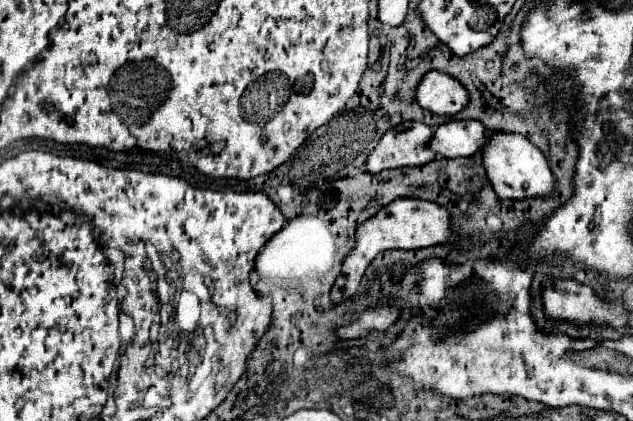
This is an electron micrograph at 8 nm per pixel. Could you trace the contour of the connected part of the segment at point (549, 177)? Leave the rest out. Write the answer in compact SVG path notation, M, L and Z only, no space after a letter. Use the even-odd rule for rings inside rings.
M493 130L487 136L487 146L481 150L481 160L483 168L487 172L487 178L495 190L495 194L503 200L521 200L521 198L531 198L531 196L549 196L555 178L549 170L547 158L539 148L535 148L525 136L521 134L509 134L501 130Z

